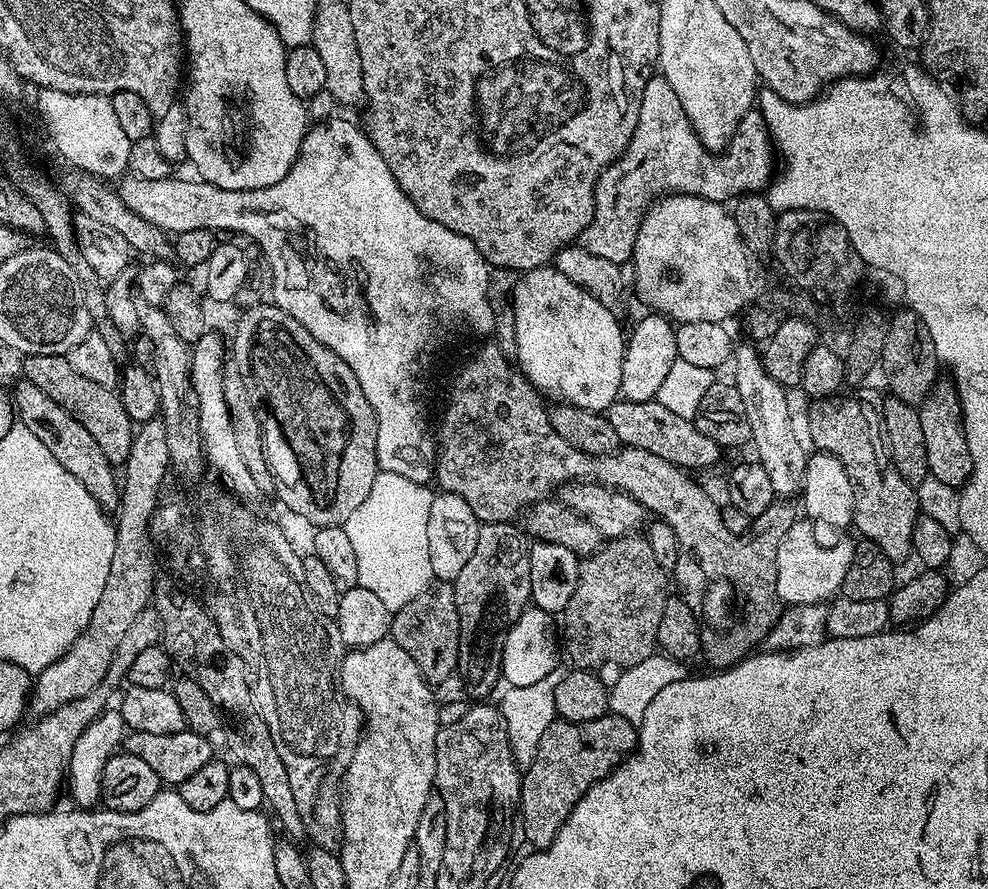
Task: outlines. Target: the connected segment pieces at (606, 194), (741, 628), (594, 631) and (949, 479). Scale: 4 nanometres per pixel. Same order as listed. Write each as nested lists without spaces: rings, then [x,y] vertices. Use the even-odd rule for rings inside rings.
[[[653,74],[646,82],[646,90],[642,94],[642,106],[638,110],[638,126],[630,138],[627,150],[598,178],[594,218],[590,226],[586,226],[586,230],[580,235],[579,247],[590,250],[590,254],[598,254],[598,258],[606,258],[610,262],[624,266],[632,259],[641,220],[644,219],[648,209],[657,203],[658,198],[665,194],[701,196],[707,200],[724,202],[727,201],[727,196],[736,198],[749,190],[763,189],[774,176],[774,168],[772,172],[774,145],[764,124],[763,112],[753,110],[744,115],[732,138],[727,156],[728,161],[719,164],[716,161],[719,159],[709,152],[706,146],[702,146],[698,134],[686,118],[686,110],[682,110],[682,102],[678,102],[678,94],[674,94],[674,86],[670,86],[670,82],[666,82],[664,76]]]
[[[777,499],[760,516],[753,517],[751,530],[746,534],[736,535],[722,523],[721,512],[708,512],[708,516],[696,516],[696,520],[688,520],[684,524],[675,524],[678,560],[672,571],[673,579],[680,586],[678,594],[690,605],[700,621],[700,642],[704,659],[714,670],[732,667],[738,660],[749,655],[757,645],[759,647],[769,630],[776,625],[782,611],[781,601],[776,596],[774,581],[777,576],[777,552],[786,530],[797,523],[796,508],[787,499]]]
[[[629,534],[617,536],[601,543],[593,556],[580,560],[578,582],[570,602],[564,608],[562,619],[562,644],[568,647],[568,656],[580,670],[597,670],[604,663],[613,663],[622,669],[638,666],[658,652],[658,622],[662,622],[662,609],[670,595],[670,576],[658,564],[650,548],[647,535]]]
[[[948,378],[937,382],[923,404],[919,405],[918,411],[922,418],[922,435],[926,438],[926,462],[929,473],[940,482],[946,482],[946,486],[957,490],[963,489],[972,473],[972,459],[970,446],[966,446],[964,415],[955,383]]]

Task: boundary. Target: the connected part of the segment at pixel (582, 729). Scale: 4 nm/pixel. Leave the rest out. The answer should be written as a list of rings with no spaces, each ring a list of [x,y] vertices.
[[[613,714],[594,718],[594,722],[566,722],[553,718],[550,726],[546,726],[546,734],[542,734],[542,742],[538,742],[538,754],[534,754],[534,762],[523,769],[520,781],[520,798],[518,823],[525,828],[527,847],[532,850],[543,850],[554,842],[558,830],[570,818],[574,806],[602,777],[608,776],[620,764],[624,763],[638,748],[638,728],[635,723]]]

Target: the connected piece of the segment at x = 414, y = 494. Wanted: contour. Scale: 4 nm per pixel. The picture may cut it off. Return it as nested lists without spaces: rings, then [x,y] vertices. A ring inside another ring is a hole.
[[[377,471],[374,486],[370,486],[370,494],[366,502],[350,514],[347,527],[351,529],[352,541],[356,549],[354,558],[358,558],[359,587],[374,590],[378,598],[393,614],[406,602],[418,598],[418,594],[429,591],[428,580],[433,579],[430,566],[430,542],[426,539],[426,522],[430,522],[430,506],[434,495],[433,489],[423,484],[410,482],[410,478],[402,478],[402,474],[390,474]]]

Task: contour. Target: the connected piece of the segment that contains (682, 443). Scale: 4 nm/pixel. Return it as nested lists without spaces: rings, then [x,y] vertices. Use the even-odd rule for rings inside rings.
[[[620,398],[609,406],[607,412],[612,415],[616,430],[620,432],[621,445],[649,451],[685,470],[708,468],[722,455],[722,449],[714,442],[714,438],[706,438],[706,434],[702,434],[702,430],[698,430],[692,420],[666,410],[665,406],[658,404],[656,400],[630,402]]]

